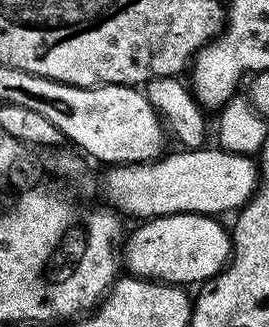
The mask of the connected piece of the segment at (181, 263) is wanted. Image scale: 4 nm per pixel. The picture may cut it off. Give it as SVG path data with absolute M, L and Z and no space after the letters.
M179 212L173 216L154 216L143 221L141 228L131 229L122 248L122 260L133 277L146 280L159 280L161 284L203 285L228 265L232 258L232 238L227 227L219 224L215 215L200 215L194 212Z

